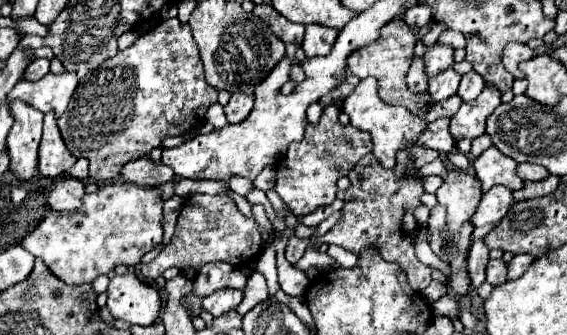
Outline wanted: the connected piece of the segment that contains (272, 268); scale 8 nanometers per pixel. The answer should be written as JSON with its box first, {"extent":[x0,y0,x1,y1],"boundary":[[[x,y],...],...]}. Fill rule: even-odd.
{"extent":[256,245,280,297],"boundary":[[[268,245],[264,249],[264,253],[260,255],[260,259],[256,261],[256,271],[260,271],[266,277],[268,293],[270,293],[270,297],[274,297],[276,291],[280,289],[280,283],[278,283],[278,273],[276,273],[276,253],[274,253],[272,245]]]}

